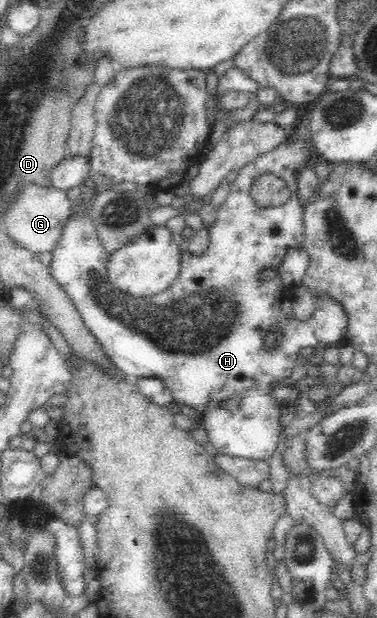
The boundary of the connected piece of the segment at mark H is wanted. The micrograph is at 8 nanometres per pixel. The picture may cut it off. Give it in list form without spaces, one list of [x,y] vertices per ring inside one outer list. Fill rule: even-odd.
[[[305,111],[296,121],[295,128],[288,131],[283,143],[237,170],[239,175],[230,184],[230,193],[217,209],[215,223],[208,229],[210,242],[207,249],[197,255],[188,249],[183,250],[177,279],[157,295],[134,297],[114,288],[107,271],[109,253],[100,244],[91,217],[75,216],[76,201],[73,201],[74,213],[69,224],[63,229],[57,247],[51,251],[52,277],[73,300],[83,316],[85,326],[99,338],[105,354],[115,362],[115,366],[133,381],[142,377],[162,379],[172,391],[174,406],[183,404],[195,410],[200,423],[203,423],[206,441],[214,445],[217,451],[235,457],[267,460],[277,451],[277,443],[281,441],[283,405],[277,397],[273,397],[275,387],[281,385],[281,379],[289,379],[294,373],[299,373],[297,353],[302,347],[322,348],[343,344],[349,331],[347,310],[331,295],[317,297],[309,319],[300,321],[295,318],[291,301],[297,286],[288,287],[281,275],[285,255],[303,248],[305,241],[306,207],[299,196],[299,179],[301,170],[313,168],[316,154],[310,123],[311,114]],[[263,171],[283,177],[293,191],[293,197],[279,208],[259,208],[249,196],[253,177]],[[265,267],[272,273],[271,279],[260,277],[259,273]],[[277,322],[283,326],[283,341],[279,347],[275,347],[275,351],[265,351],[261,347],[260,337]]]

